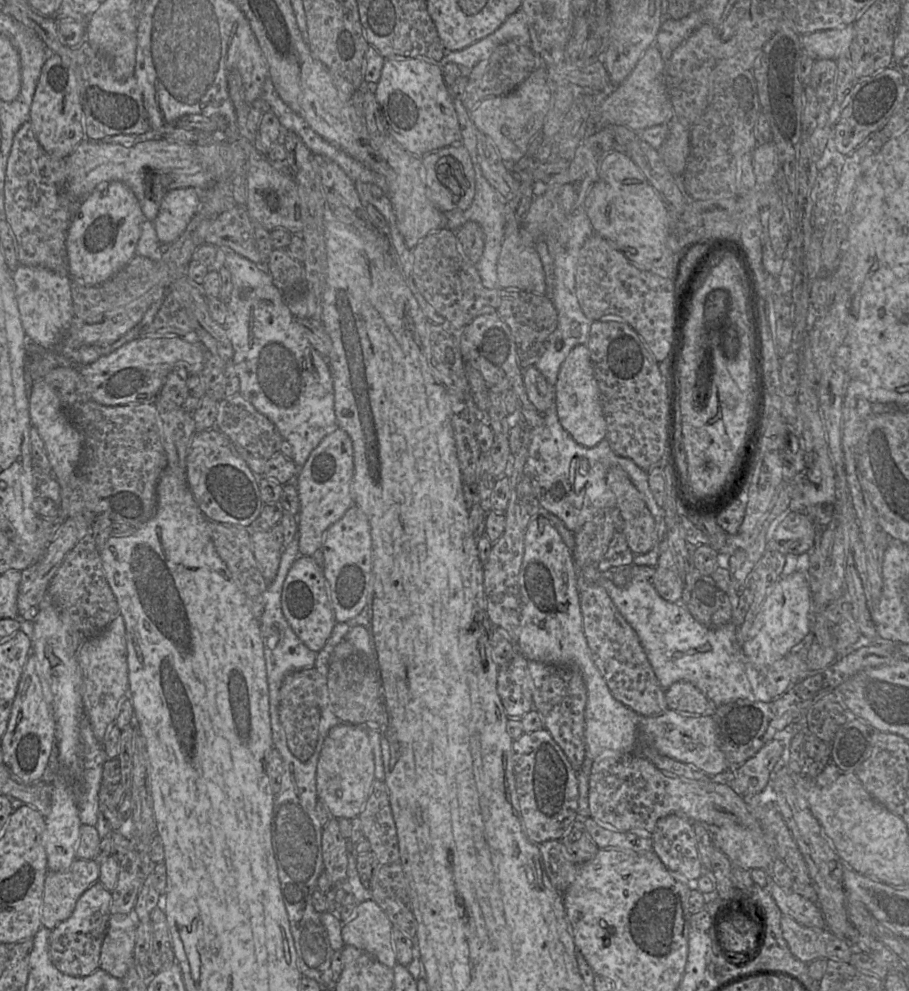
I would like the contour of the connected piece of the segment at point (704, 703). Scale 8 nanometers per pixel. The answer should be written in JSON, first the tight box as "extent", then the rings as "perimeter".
{"extent":[666,681,712,715],"perimeter":[[[688,681],[674,682],[666,691],[668,709],[680,714],[711,715],[712,703]]]}

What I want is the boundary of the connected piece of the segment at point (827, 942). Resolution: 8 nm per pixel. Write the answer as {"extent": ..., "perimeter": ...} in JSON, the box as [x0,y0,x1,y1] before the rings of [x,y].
{"extent":[781,915,855,964],"perimeter":[[[785,915],[781,918],[781,929],[791,953],[806,964],[819,959],[849,962],[855,951],[827,928],[806,927]]]}

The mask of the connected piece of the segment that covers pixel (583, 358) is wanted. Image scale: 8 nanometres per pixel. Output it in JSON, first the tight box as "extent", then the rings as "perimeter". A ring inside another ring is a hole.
{"extent":[555,345,607,448],"perimeter":[[[587,345],[575,346],[561,365],[555,385],[555,403],[561,426],[578,444],[592,448],[606,439],[607,423]]]}

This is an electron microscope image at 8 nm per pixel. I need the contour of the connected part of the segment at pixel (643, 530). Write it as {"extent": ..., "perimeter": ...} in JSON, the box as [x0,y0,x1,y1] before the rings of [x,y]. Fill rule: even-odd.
{"extent":[606,466,663,554],"perimeter":[[[620,466],[609,468],[606,484],[616,498],[623,534],[635,554],[649,552],[663,537],[663,521],[657,523],[642,495]]]}

